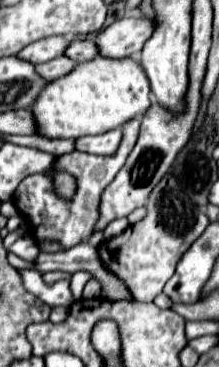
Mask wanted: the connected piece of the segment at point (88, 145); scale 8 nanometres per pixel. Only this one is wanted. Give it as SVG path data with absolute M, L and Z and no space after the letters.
M113 129L103 135L95 135L95 137L81 137L81 139L77 139L75 149L93 153L93 155L111 155L111 153L115 153L115 149L119 149L121 137L123 137L121 129Z

